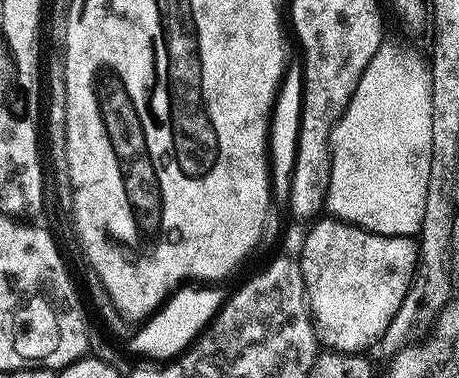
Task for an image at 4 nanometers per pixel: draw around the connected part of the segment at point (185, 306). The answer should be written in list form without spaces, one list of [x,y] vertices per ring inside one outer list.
[[[184,285],[177,288],[165,300],[155,315],[149,316],[134,332],[128,345],[131,349],[150,361],[170,361],[187,350],[211,323],[211,319],[223,306],[226,293],[220,289],[208,289],[206,285]]]

